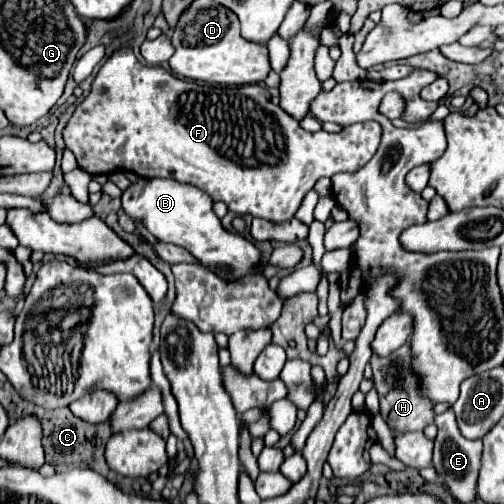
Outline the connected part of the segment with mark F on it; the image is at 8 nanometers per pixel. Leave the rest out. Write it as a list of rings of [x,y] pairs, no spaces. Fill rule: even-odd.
[[[123,49],[101,67],[91,93],[75,109],[63,129],[63,137],[67,147],[75,151],[79,167],[91,175],[109,175],[125,169],[143,179],[175,179],[199,187],[213,201],[223,201],[235,215],[285,221],[297,213],[303,197],[313,189],[319,177],[361,169],[379,147],[381,125],[365,121],[349,125],[341,133],[307,133],[299,127],[297,119],[287,115],[279,105],[273,105],[269,91],[257,83],[241,87],[213,87],[183,81],[161,67],[141,65],[131,49]]]

